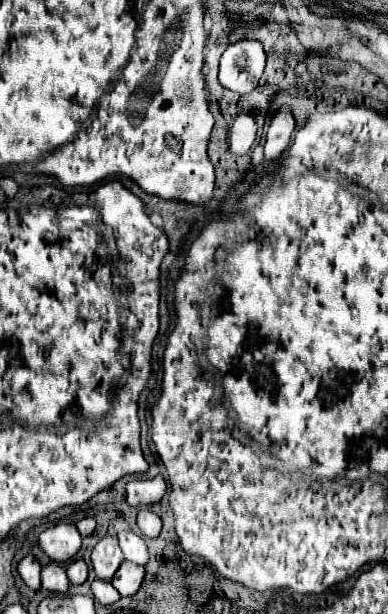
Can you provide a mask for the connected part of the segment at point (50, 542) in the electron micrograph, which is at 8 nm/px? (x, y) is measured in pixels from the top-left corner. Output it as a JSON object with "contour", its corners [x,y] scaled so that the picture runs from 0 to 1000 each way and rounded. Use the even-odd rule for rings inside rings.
{"contour":[[[157,850],[137,860],[121,860],[101,873],[101,889],[111,893],[111,899],[152,919],[178,915],[204,899],[209,883],[214,876],[188,850]]]}

